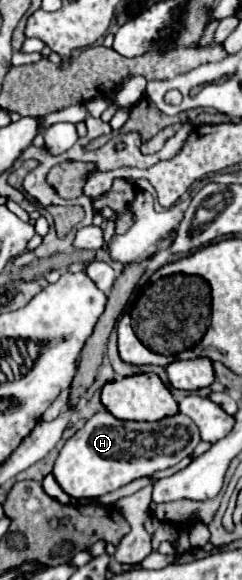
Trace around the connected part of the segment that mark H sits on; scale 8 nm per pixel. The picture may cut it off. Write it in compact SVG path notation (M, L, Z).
M106 409L92 415L82 429L72 435L54 465L54 477L74 499L96 499L112 493L126 483L178 465L200 443L194 421L182 413L154 423L120 421Z

